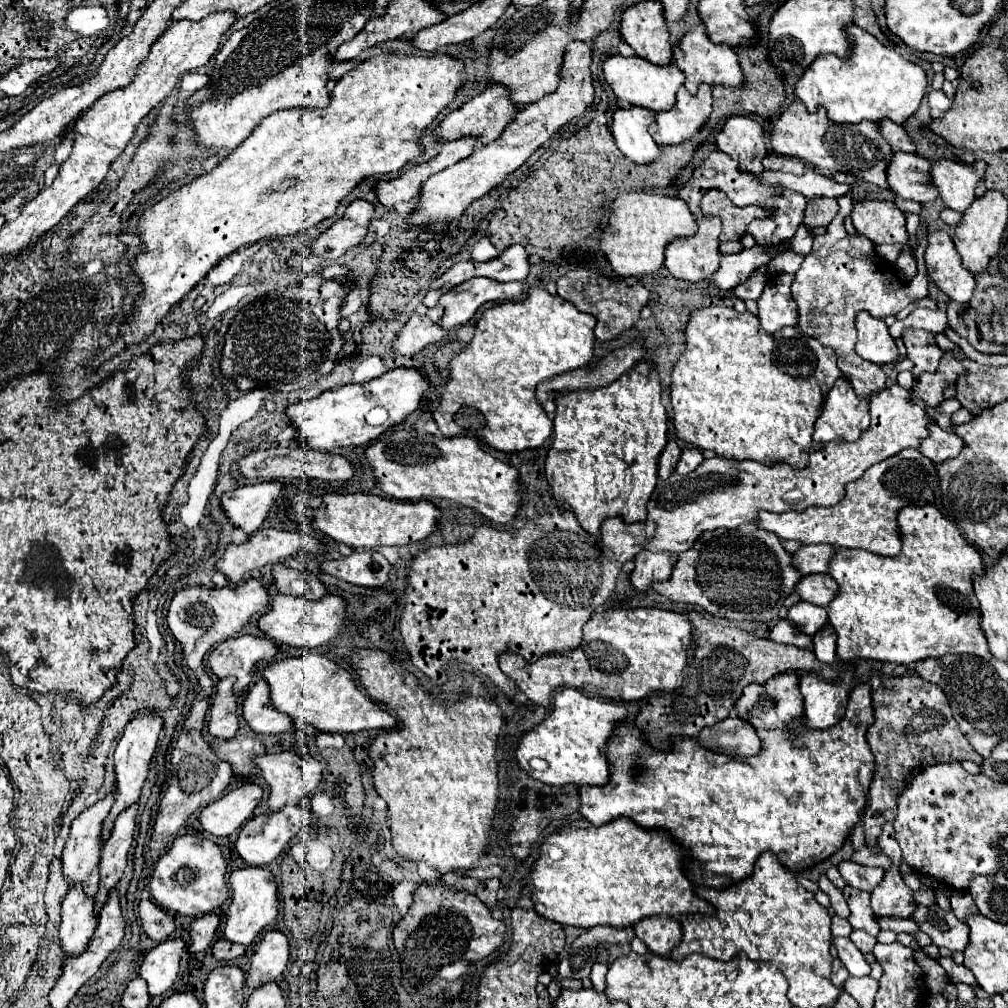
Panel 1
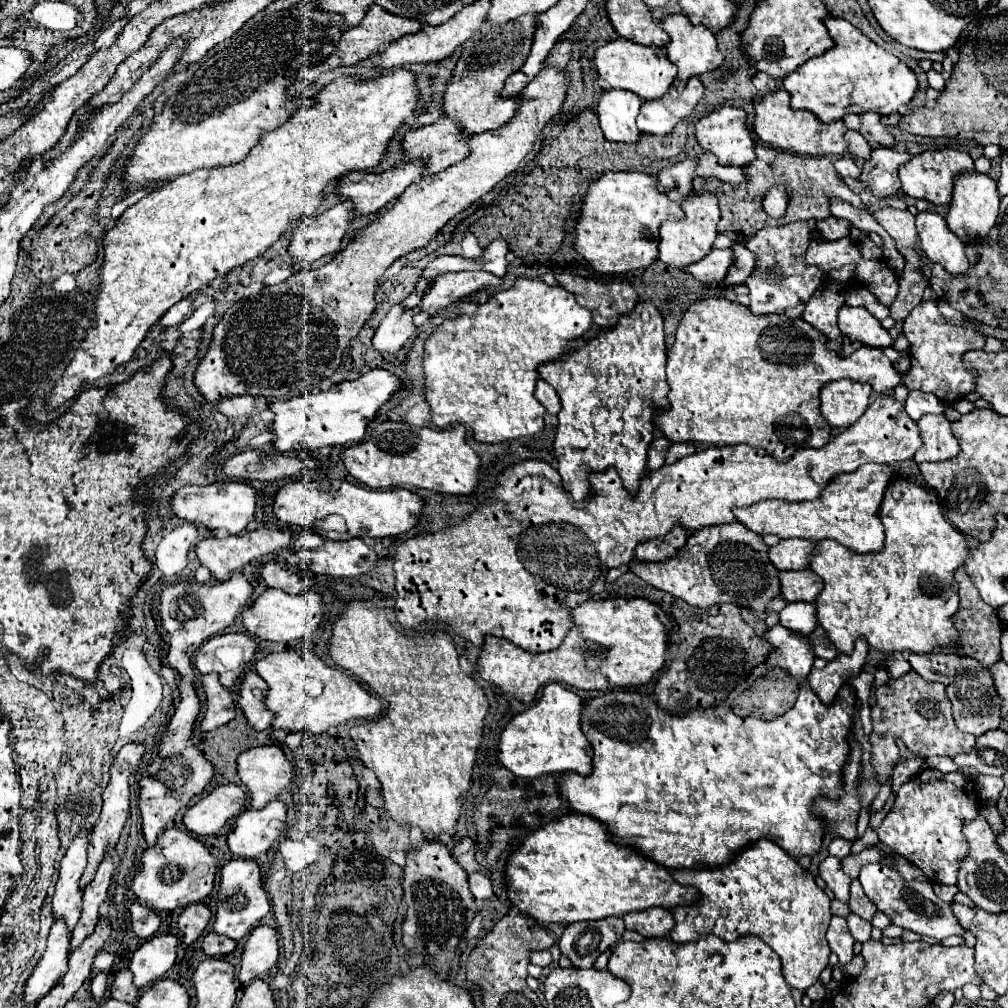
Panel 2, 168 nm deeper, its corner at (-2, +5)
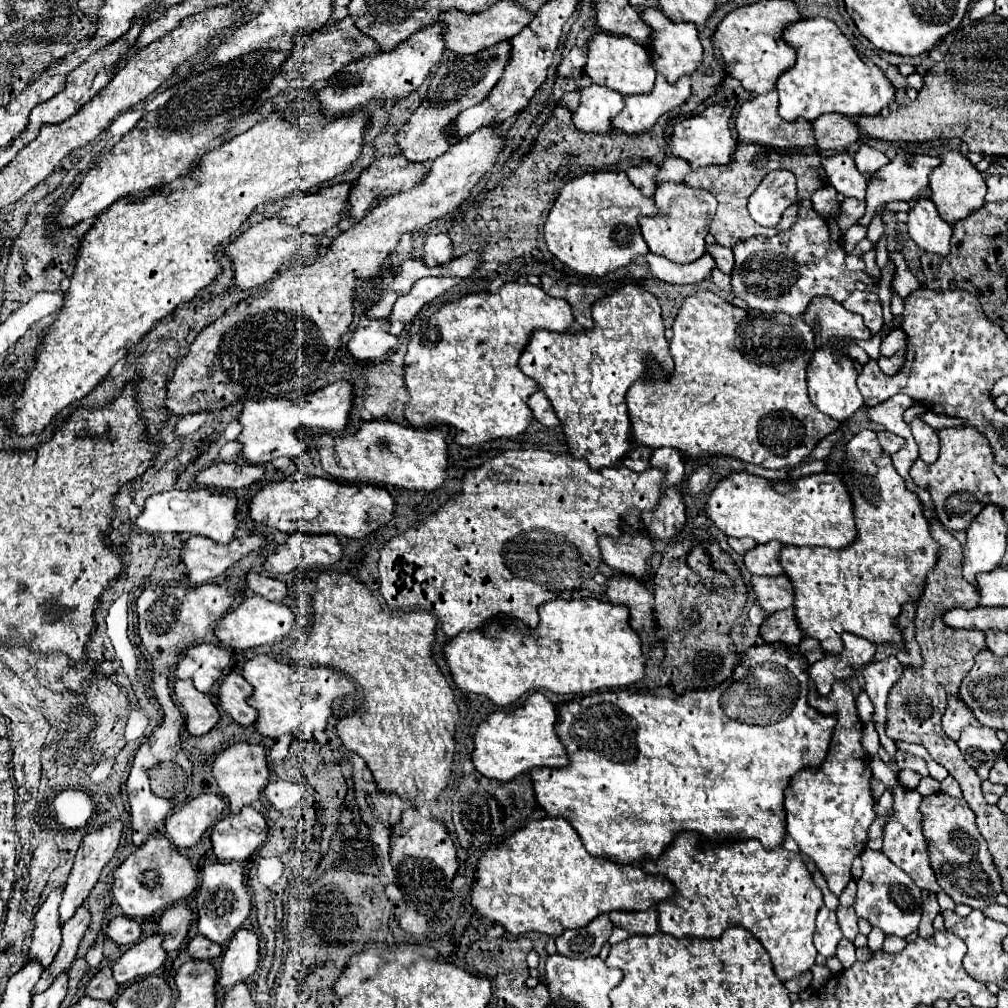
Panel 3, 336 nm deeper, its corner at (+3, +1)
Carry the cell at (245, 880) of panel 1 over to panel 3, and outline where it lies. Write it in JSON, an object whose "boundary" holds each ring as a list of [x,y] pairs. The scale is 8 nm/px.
{"boundary":[[[211,863],[203,869],[203,883],[195,897],[199,919],[197,929],[201,935],[211,939],[213,943],[223,945],[233,937],[233,933],[241,927],[241,923],[251,915],[251,895],[245,887],[245,875],[241,863]]]}

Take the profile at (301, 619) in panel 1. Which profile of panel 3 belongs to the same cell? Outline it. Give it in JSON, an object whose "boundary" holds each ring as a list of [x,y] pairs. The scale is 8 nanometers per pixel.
{"boundary":[[[255,595],[255,597],[245,599],[235,611],[227,613],[219,621],[215,635],[227,647],[253,649],[253,647],[259,647],[259,645],[273,645],[273,643],[281,641],[287,633],[293,631],[293,627],[295,627],[295,613],[291,611],[291,607]]]}

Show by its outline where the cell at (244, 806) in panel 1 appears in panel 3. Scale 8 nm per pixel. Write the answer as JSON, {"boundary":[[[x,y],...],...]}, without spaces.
{"boundary":[[[199,795],[177,807],[165,821],[167,837],[179,849],[195,845],[201,835],[211,829],[225,811],[227,803],[221,795]]]}

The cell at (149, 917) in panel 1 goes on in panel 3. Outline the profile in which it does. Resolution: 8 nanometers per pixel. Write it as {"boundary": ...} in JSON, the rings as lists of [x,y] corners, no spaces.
{"boundary":[[[119,915],[119,917],[113,917],[109,921],[107,935],[119,945],[129,945],[141,937],[141,925],[135,919]]]}

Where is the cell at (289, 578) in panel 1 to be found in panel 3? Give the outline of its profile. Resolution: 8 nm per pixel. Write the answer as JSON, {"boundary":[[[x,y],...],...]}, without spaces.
{"boundary":[[[247,573],[247,585],[253,593],[271,599],[271,601],[283,601],[287,595],[287,585],[275,577],[267,577],[263,573]]]}

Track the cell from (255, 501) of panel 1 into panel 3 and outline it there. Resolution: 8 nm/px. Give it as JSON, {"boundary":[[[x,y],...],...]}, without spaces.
{"boundary":[[[173,489],[167,493],[157,493],[153,497],[147,497],[145,509],[137,517],[135,525],[147,533],[191,533],[209,537],[217,543],[229,543],[237,529],[235,513],[237,513],[237,497],[233,491]]]}

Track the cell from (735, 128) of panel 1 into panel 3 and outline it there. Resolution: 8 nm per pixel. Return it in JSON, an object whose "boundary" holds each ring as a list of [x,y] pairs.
{"boundary":[[[711,105],[703,113],[677,123],[675,129],[673,129],[673,135],[671,135],[671,151],[673,151],[673,155],[689,161],[691,169],[731,163],[733,153],[737,149],[737,141],[731,135],[729,119],[731,119],[731,109],[729,107]]]}

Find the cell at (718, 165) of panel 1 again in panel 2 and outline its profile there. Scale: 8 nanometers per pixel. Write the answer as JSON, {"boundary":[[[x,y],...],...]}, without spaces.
{"boundary":[[[696,159],[678,161],[672,167],[664,167],[658,171],[658,189],[668,199],[680,203],[684,197],[692,195],[692,181],[696,171]]]}

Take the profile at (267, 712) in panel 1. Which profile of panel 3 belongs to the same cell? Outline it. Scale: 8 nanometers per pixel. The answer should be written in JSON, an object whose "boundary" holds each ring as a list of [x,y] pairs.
{"boundary":[[[229,673],[219,687],[219,703],[221,709],[233,717],[239,725],[253,725],[257,721],[257,711],[247,705],[247,697],[251,697],[253,687],[241,673]]]}

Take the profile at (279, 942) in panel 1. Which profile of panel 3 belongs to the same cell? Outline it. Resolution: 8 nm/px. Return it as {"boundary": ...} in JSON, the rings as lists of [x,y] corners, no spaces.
{"boundary":[[[239,929],[223,953],[219,985],[231,989],[235,983],[247,981],[259,969],[259,963],[259,937],[249,929]]]}

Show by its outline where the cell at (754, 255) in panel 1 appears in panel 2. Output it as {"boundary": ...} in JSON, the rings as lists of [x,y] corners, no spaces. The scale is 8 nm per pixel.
{"boundary":[[[712,249],[704,259],[686,267],[686,271],[702,283],[722,281],[732,265],[732,251],[730,249]]]}

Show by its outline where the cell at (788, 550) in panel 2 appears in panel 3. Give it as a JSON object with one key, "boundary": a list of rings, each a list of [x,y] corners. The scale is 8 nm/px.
{"boundary":[[[779,541],[757,545],[755,549],[745,553],[745,567],[753,575],[771,575],[771,577],[781,575],[783,573],[783,567],[779,565],[781,549],[783,545]]]}

